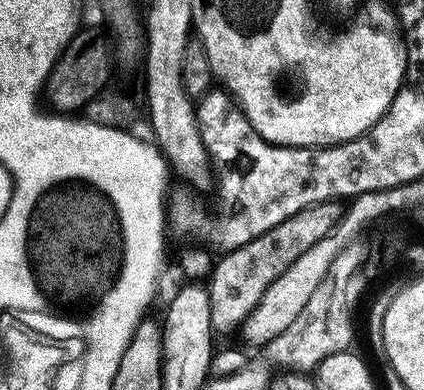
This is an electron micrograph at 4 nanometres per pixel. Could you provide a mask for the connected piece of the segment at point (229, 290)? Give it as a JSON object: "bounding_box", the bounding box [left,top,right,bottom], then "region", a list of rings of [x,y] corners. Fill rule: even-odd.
{"bounding_box":[207,199,345,333],"region":[[[338,199],[326,200],[301,209],[295,215],[281,221],[275,228],[268,229],[262,236],[248,241],[237,249],[226,251],[214,263],[207,282],[209,292],[209,311],[212,326],[216,333],[233,331],[253,310],[263,292],[299,256],[318,243],[337,226],[345,206]]]}

